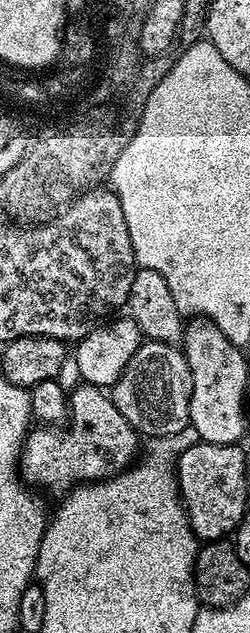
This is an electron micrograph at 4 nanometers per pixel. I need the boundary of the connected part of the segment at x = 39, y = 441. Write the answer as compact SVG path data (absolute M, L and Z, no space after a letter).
M83 382L77 385L68 398L66 426L36 426L24 438L18 471L29 485L37 484L32 485L37 489L67 494L78 484L106 480L137 459L138 433L126 418L122 418L111 395L103 387Z

